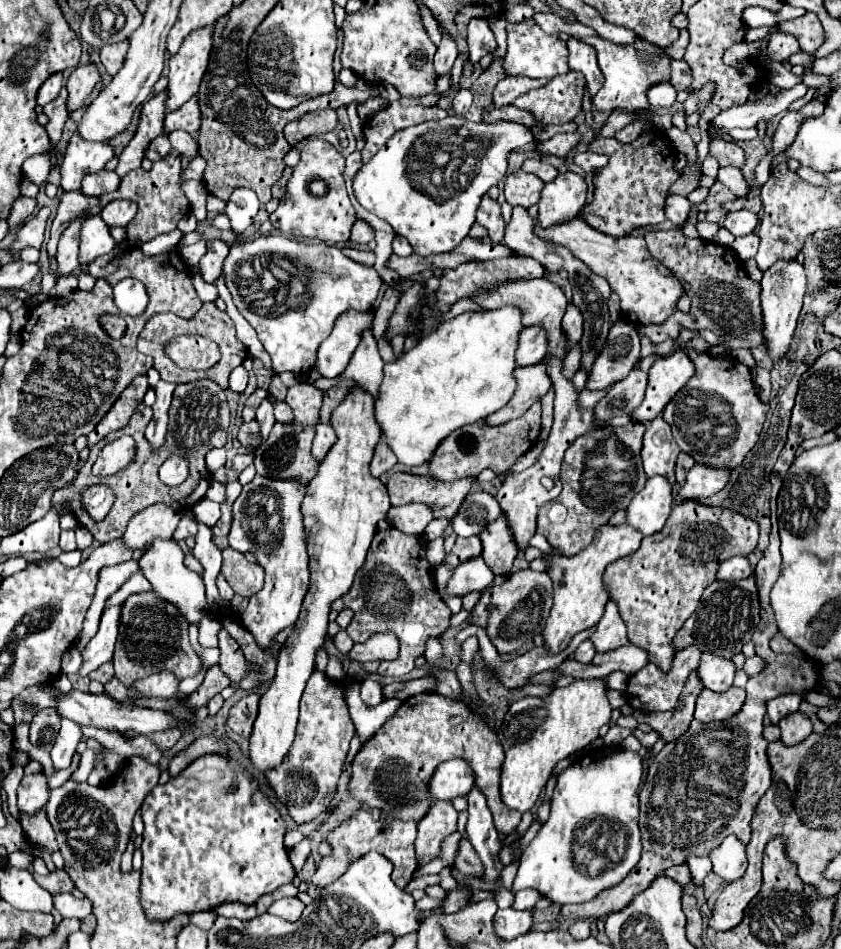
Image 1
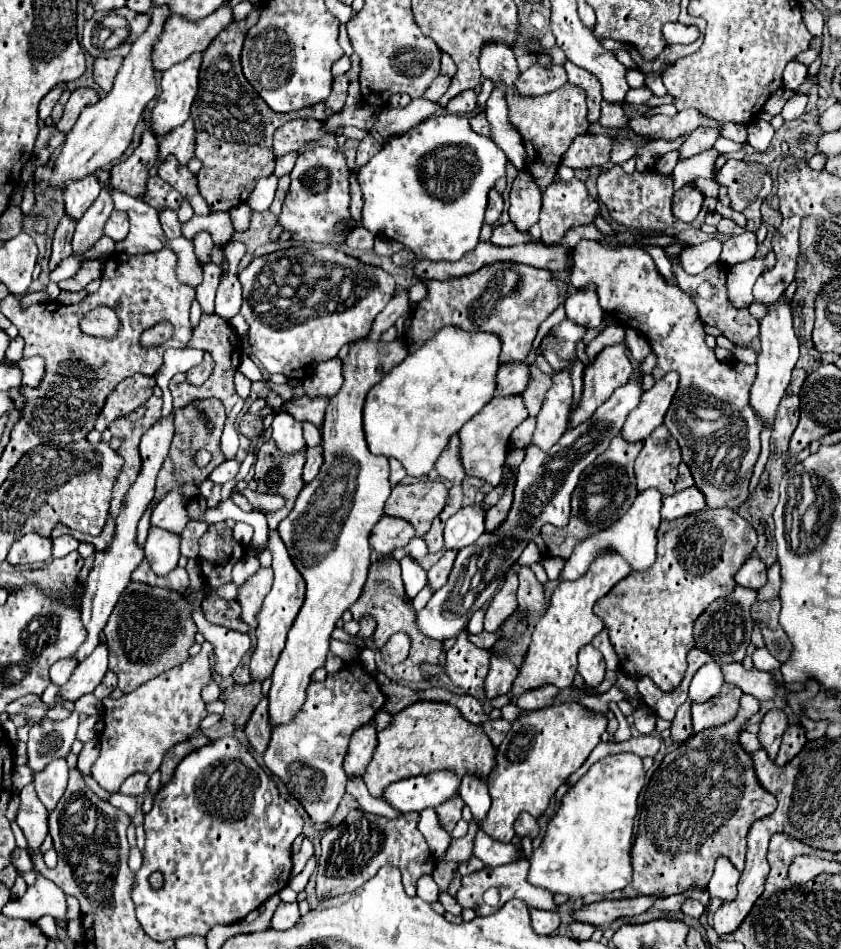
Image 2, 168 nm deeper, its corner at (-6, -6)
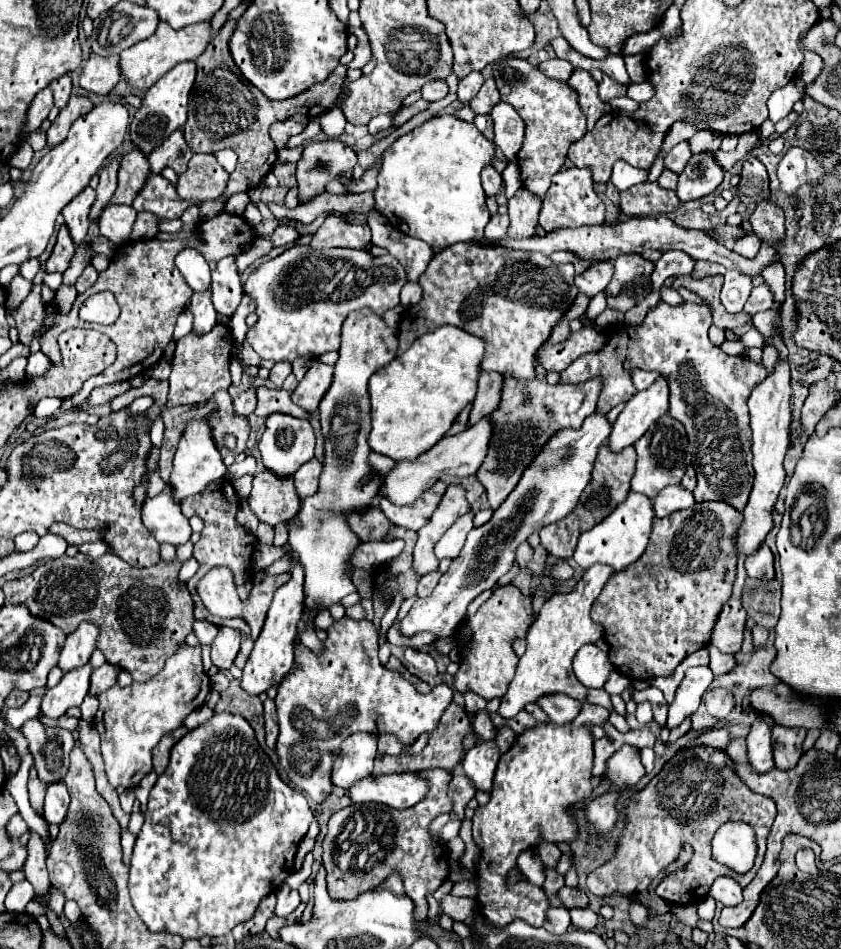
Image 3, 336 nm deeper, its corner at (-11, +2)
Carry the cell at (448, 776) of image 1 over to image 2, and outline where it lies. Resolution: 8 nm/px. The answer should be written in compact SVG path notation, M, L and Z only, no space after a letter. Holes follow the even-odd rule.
M434 771L390 783L382 791L382 799L400 813L412 813L438 807L456 793L456 787L460 787L460 777L448 775L448 771Z

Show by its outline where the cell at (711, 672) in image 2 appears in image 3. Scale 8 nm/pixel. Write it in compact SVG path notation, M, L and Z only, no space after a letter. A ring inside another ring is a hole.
M693 667L685 673L685 679L677 689L675 701L669 705L669 717L665 723L667 729L677 727L685 717L697 711L697 707L701 705L701 697L711 685L713 677L715 675L709 667Z

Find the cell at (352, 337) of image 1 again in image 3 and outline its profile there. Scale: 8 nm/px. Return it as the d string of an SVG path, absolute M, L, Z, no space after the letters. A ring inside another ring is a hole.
M313 361L307 375L293 391L293 401L299 407L307 409L309 413L315 413L325 391L329 391L331 383L333 383L333 365L327 365L323 361Z

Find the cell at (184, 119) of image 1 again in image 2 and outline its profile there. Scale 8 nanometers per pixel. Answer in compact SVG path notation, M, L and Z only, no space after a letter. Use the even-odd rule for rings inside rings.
M188 119L178 129L170 131L168 135L160 137L158 143L158 163L162 163L168 155L174 155L182 167L188 165L188 161L194 157L194 121Z

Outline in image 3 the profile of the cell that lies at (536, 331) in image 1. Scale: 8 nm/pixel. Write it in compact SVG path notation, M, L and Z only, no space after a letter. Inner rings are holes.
M483 371L479 377L479 391L473 401L473 409L469 415L469 423L473 425L485 415L489 415L493 409L497 409L497 403L501 401L501 391L503 391L503 381L505 377L497 371Z

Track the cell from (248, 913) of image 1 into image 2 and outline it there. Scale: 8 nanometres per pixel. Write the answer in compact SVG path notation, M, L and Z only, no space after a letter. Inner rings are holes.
M280 903L274 911L272 927L278 931L284 931L284 929L290 929L292 925L296 925L298 919L300 919L298 903Z

